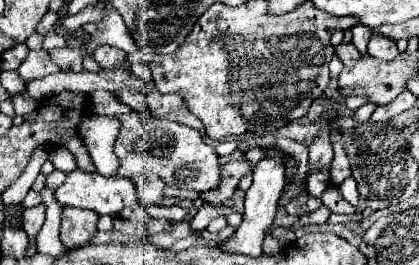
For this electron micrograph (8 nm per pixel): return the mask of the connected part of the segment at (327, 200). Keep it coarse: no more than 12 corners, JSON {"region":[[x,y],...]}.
{"region":[[336,187],[322,195],[330,213],[349,215],[355,207],[344,201]]}

